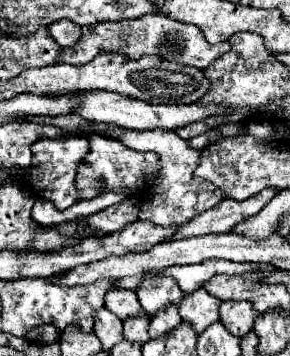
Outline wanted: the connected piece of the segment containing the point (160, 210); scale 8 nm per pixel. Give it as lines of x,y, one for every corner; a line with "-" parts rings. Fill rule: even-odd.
93,123
91,133
115,137
125,147
135,145
137,151
153,151
159,155
161,175
157,177
157,183
153,183
153,187
149,189
147,197
141,203
141,211
139,211
141,221
149,221
155,225
185,225
185,223
189,223
189,219
193,219
199,213
215,207
223,199
221,191
215,189
213,183
193,177
193,171
199,163
199,151
191,149
187,145
187,141
181,139
179,135
175,135
173,131
129,131
125,127
123,129
117,127
113,123
107,123
107,125
105,123

